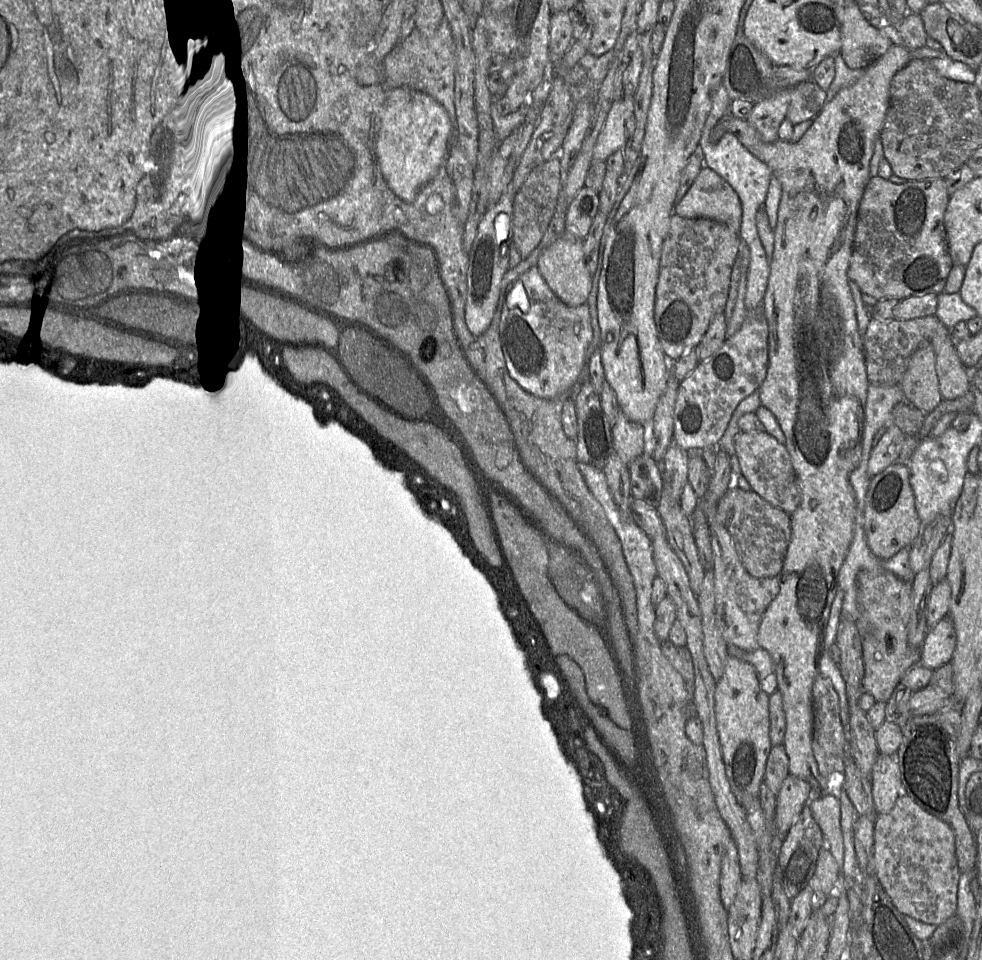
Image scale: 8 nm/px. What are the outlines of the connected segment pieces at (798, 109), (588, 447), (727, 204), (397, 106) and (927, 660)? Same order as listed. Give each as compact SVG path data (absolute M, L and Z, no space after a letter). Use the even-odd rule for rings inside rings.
M811 79L791 88L791 101L786 114L793 125L814 119L826 103L826 93Z
M585 381L575 398L577 460L603 469L615 451L612 428L604 413L600 396L590 381Z
M702 167L673 212L684 218L709 218L719 221L738 233L741 203L734 189L715 171Z
M408 87L387 88L377 155L386 182L399 198L413 202L419 189L444 165L452 129L446 109L430 95Z
M947 615L930 628L920 650L919 663L935 670L950 663L956 646L956 632Z

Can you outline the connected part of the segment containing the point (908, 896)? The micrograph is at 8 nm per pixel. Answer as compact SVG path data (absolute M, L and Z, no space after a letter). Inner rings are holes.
M903 791L888 813L876 816L873 858L875 874L900 913L936 926L955 915L960 871L954 832Z

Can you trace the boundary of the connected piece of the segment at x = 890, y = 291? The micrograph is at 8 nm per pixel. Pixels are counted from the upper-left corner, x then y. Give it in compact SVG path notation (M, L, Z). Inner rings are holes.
M879 176L870 177L859 203L852 254L847 277L859 290L876 300L902 300L911 296L944 292L953 261L948 251L944 216L950 200L943 178L892 183Z

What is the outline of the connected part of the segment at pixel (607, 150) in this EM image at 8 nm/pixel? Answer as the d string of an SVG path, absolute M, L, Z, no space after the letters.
M633 96L612 102L593 149L593 160L605 161L612 153L626 146L628 138L625 123L634 115L633 103Z

